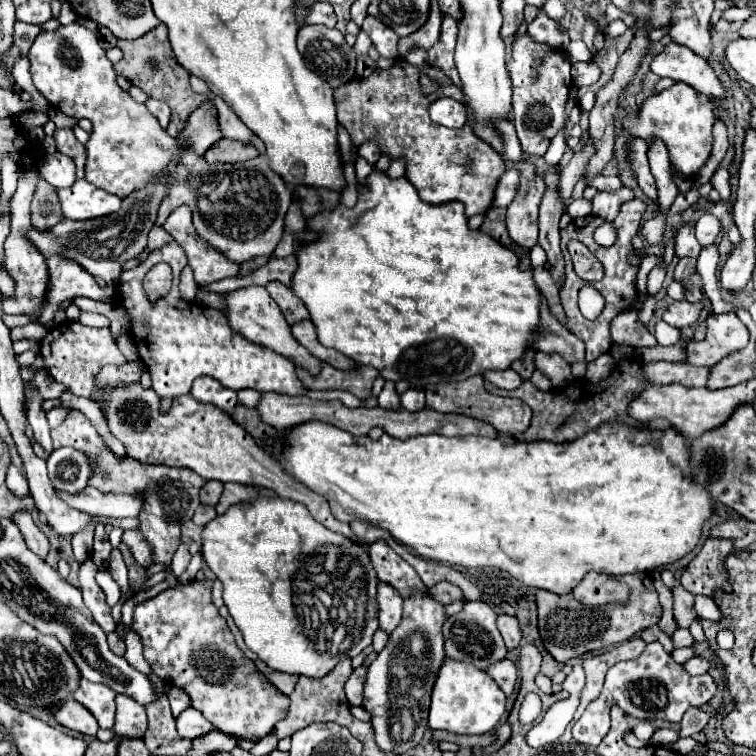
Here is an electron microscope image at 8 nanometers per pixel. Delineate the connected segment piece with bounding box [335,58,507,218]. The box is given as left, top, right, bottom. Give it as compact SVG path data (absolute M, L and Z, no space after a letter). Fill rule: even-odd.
M397 58L389 70L373 72L367 78L355 78L335 90L339 124L349 132L351 142L359 148L365 140L373 140L381 154L389 160L405 160L405 178L415 186L419 198L427 204L461 202L465 216L485 214L491 208L493 192L499 176L507 170L505 162L489 144L473 134L467 126L453 130L435 124L429 118L429 106L439 98L463 100L463 92L451 82L441 68L425 64L417 68L407 60ZM419 74L427 74L441 82L441 90L429 96L421 94Z

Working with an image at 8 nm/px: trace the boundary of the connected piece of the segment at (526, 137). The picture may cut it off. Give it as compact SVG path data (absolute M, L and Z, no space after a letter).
M529 34L519 36L511 48L511 60L507 62L513 80L513 110L515 130L525 154L545 154L551 138L565 122L565 102L569 100L571 86L571 62L563 50L551 44L533 42Z

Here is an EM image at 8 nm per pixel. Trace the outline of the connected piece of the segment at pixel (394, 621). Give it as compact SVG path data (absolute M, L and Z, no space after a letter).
M381 582L377 588L377 604L379 604L379 626L383 632L391 634L393 628L397 628L397 624L401 622L403 598L393 586Z

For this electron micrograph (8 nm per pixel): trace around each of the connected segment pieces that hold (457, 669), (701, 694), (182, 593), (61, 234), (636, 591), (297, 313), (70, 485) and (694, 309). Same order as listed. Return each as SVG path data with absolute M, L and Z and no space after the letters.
M445 660L439 670L439 676L431 694L429 708L429 728L431 730L447 730L455 734L485 734L493 730L505 712L505 694L495 684L495 680L473 668L473 664Z
M651 642L645 646L643 654L635 660L617 662L605 678L605 686L597 700L593 700L583 716L573 726L573 738L581 744L597 746L607 732L607 714L611 706L621 706L623 712L641 718L641 720L667 720L681 722L683 714L691 706L707 704L717 692L717 682L711 674L691 676L681 664L677 664L669 652L663 650L659 642Z
M195 580L191 584L177 584L177 588L165 590L155 598L135 606L131 630L135 630L143 642L143 656L151 664L153 672L173 686L183 688L195 710L199 710L211 724L221 732L235 734L239 738L261 738L287 714L289 698L281 694L265 676L255 668L255 664L239 650L225 618L219 616L211 602L211 580Z
M159 180L157 184L149 184L147 188L137 190L131 196L127 196L121 204L121 210L111 216L103 216L95 220L81 220L81 222L65 218L63 222L53 226L49 232L39 232L31 228L29 238L41 250L43 256L49 258L53 254L59 254L59 256L71 258L79 262L93 276L99 276L105 280L105 284L113 286L117 284L123 272L123 264L131 258L137 258L147 248L147 234L155 224L157 208L161 200L165 198L165 192L167 192L165 180Z
M625 574L617 576L617 580L627 582L631 588L631 598L625 606L611 604L611 606L585 606L577 602L571 594L559 596L547 590L535 592L537 612L539 612L539 636L543 640L545 650L559 662L567 664L575 656L583 656L587 652L597 652L609 644L617 644L637 636L647 626L653 626L661 618L661 604L657 600L657 592L653 588L651 576L643 574Z
M269 282L267 284L267 292L277 302L281 312L285 314L285 320L291 326L301 322L301 320L309 320L309 312L305 308L305 304L301 304L301 300L293 294L291 288L287 288L283 284L277 284L277 282Z
M63 446L51 452L51 456L47 458L47 470L55 490L77 494L83 492L89 482L91 462L85 452Z
M685 300L681 302L673 302L665 312L663 312L663 320L673 326L673 328L689 328L693 324L697 324L699 316L701 316L701 310L703 310L703 304L697 302L697 304L689 304Z

